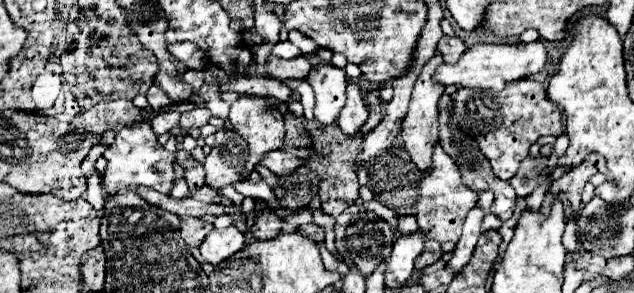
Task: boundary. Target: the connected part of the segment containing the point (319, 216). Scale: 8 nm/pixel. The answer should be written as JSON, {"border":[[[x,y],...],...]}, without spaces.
{"border":[[[322,209],[313,210],[314,223],[324,228],[325,231],[325,246],[328,251],[338,260],[344,261],[344,258],[340,253],[337,252],[335,247],[335,233],[334,225],[336,220],[329,215],[326,215]]]}

